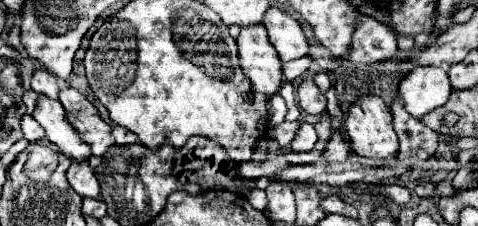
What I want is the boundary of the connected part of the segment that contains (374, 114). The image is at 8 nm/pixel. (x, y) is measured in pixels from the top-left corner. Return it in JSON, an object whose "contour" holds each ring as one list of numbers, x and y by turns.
{"contour":[[358,96,358,102,354,102,350,106,348,118,344,122,344,130,350,138,350,146,352,152,358,156,366,156,366,158,378,158,384,160,388,166,392,166,396,162,396,154,398,154,398,136,392,128,392,112,390,108,384,104,384,100,380,96]]}

